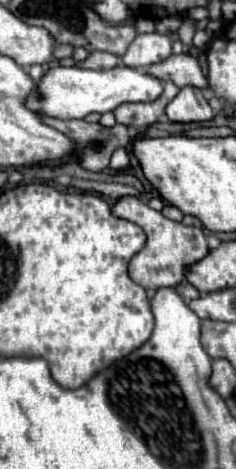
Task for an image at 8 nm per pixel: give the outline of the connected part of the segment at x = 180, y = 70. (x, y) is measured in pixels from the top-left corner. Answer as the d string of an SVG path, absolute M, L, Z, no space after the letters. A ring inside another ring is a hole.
M188 52L172 54L166 60L152 64L148 68L148 74L156 76L162 82L172 80L178 88L184 88L184 86L194 86L194 88L202 88L202 90L210 88L208 78L204 76L204 72L198 64L198 58Z

